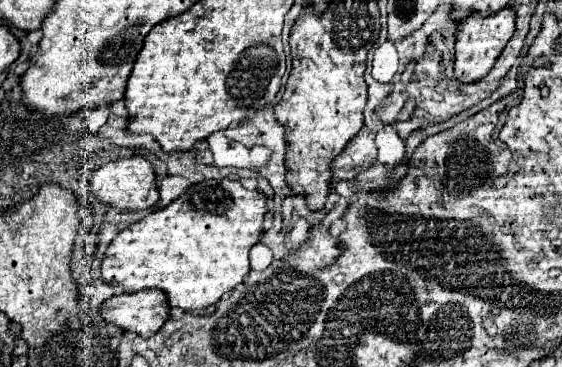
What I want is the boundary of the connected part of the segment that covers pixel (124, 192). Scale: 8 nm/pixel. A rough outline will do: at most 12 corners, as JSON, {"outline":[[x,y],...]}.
{"outline":[[138,154],[94,172],[94,196],[144,210],[160,200],[156,172]]}

